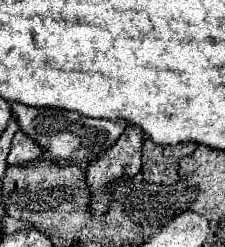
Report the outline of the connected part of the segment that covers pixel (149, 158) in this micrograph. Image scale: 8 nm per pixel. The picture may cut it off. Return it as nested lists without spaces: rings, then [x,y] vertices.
[[[144,140],[142,146],[142,176],[152,184],[174,184],[178,182],[180,160],[190,156],[198,144],[178,144],[178,146],[158,146],[152,140]]]

